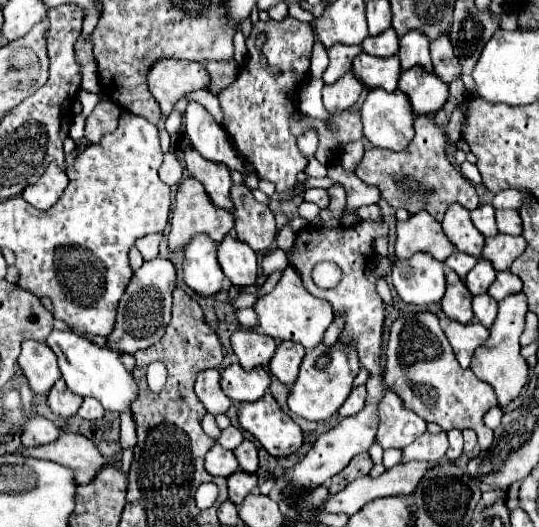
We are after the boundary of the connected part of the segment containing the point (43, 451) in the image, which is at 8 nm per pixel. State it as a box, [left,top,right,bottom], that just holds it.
[17,432,105,484]

